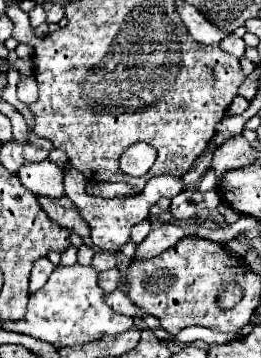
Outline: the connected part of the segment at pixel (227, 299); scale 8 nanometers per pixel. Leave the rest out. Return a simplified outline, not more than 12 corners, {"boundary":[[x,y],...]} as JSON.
{"boundary":[[239,287],[219,291],[219,307],[231,309],[243,299]]}

